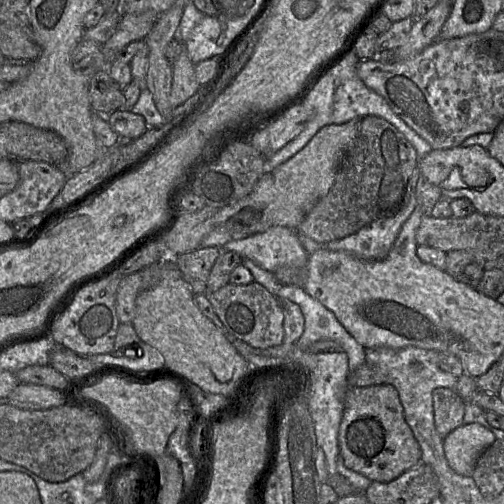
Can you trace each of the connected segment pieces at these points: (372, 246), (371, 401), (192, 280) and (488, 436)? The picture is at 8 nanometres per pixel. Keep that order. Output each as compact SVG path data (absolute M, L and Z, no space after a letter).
M416 167L410 177L409 202L395 216L373 221L349 236L327 243L319 243L304 234L299 234L301 244L309 255L319 249L328 249L349 252L368 260L386 258L403 224L417 206L416 185L420 175L420 170Z
M391 384L348 387L338 445L345 466L371 481L390 482L421 463L420 446L405 420L398 391Z
M222 247L198 248L175 257L175 265L189 283L194 295L206 292L211 269L221 254Z
M479 423L462 424L444 438L449 466L460 475L472 476L479 456L495 440L494 433Z

